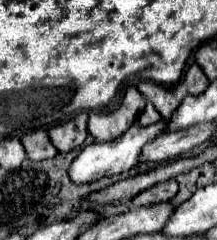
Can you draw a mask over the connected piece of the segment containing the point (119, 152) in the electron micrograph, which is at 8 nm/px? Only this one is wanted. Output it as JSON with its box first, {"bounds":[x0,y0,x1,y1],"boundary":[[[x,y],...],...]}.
{"bounds":[67,122,163,184],"boundary":[[[163,122],[145,126],[145,128],[139,126],[139,124],[133,124],[125,134],[121,134],[119,138],[115,138],[107,144],[87,144],[87,146],[81,148],[79,156],[71,162],[67,174],[69,174],[71,182],[87,184],[87,182],[95,182],[95,180],[101,180],[101,178],[109,178],[109,176],[115,176],[115,174],[129,172],[133,166],[137,166],[137,158],[141,154],[141,148],[147,142],[151,142],[153,138],[157,138],[161,132],[163,132]]]}

